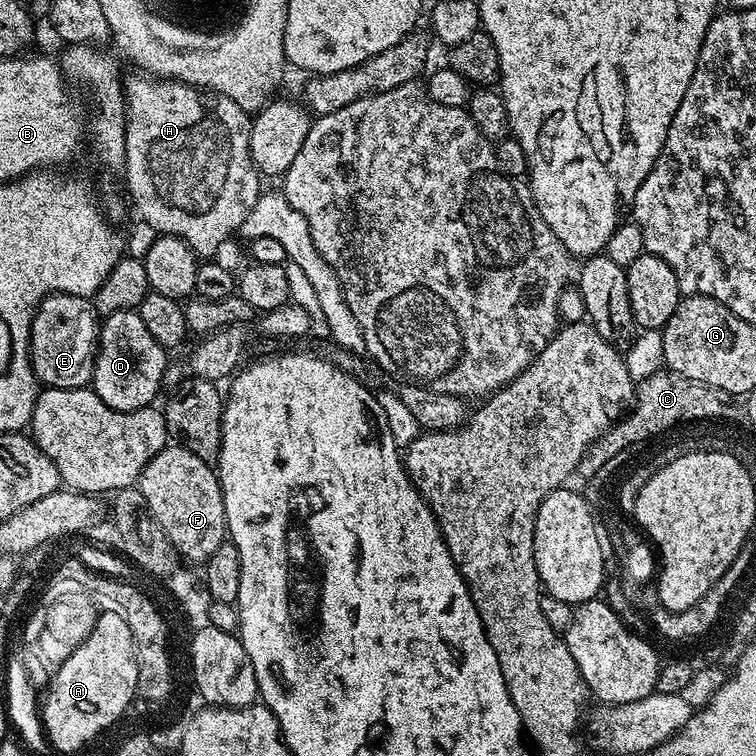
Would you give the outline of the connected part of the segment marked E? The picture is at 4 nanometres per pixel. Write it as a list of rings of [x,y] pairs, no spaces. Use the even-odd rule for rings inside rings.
[[[58,292],[44,297],[32,319],[28,357],[32,360],[32,372],[41,385],[49,388],[83,388],[92,383],[92,367],[96,361],[98,343],[98,315],[93,301],[87,296],[71,296]]]

